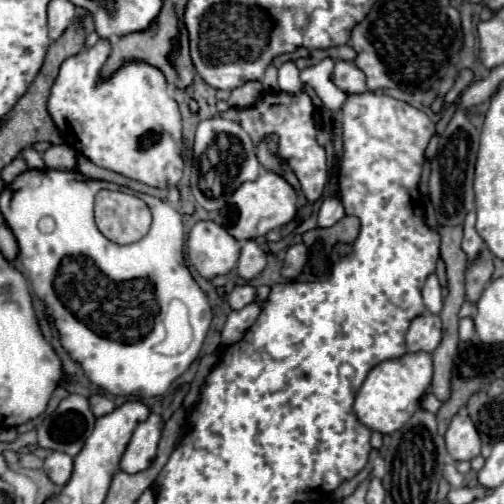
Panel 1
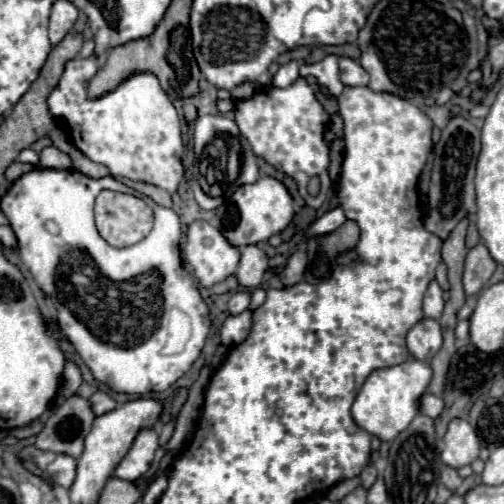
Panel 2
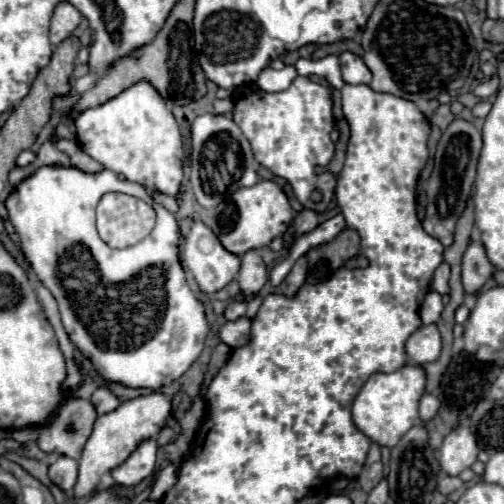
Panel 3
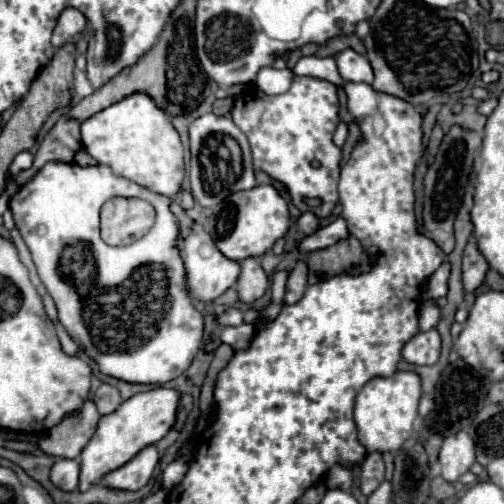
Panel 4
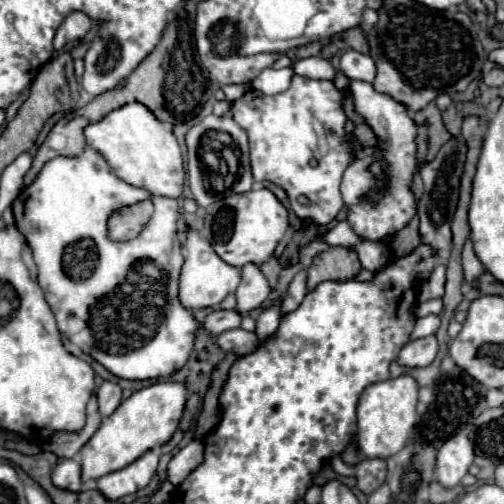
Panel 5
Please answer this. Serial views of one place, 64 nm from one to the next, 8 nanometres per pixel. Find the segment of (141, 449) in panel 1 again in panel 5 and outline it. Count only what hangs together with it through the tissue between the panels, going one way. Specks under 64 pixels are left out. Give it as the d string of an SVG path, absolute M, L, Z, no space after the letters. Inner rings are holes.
M148 450L144 456L140 456L130 466L98 478L96 490L108 500L118 500L122 496L138 492L140 488L146 488L158 468L158 454L156 452L158 450Z

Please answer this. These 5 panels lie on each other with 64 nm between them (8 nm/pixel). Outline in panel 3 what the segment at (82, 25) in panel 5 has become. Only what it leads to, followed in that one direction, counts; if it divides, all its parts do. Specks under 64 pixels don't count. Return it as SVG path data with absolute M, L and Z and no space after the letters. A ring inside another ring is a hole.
M62 2L56 6L52 24L50 24L50 42L58 46L62 40L66 40L82 22L82 14L68 2Z

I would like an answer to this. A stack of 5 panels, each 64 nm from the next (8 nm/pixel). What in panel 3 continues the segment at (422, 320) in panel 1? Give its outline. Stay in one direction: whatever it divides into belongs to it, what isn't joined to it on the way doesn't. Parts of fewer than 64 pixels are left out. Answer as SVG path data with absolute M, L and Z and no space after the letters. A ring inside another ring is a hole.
M436 324L420 326L406 342L406 354L412 364L430 364L440 356L440 332Z

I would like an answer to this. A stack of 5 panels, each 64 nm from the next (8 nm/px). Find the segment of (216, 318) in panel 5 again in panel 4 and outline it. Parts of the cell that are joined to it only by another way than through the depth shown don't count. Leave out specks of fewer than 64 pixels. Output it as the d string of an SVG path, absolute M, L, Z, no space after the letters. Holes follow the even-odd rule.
M226 308L222 316L218 316L220 326L240 326L242 324L242 312L238 308Z

